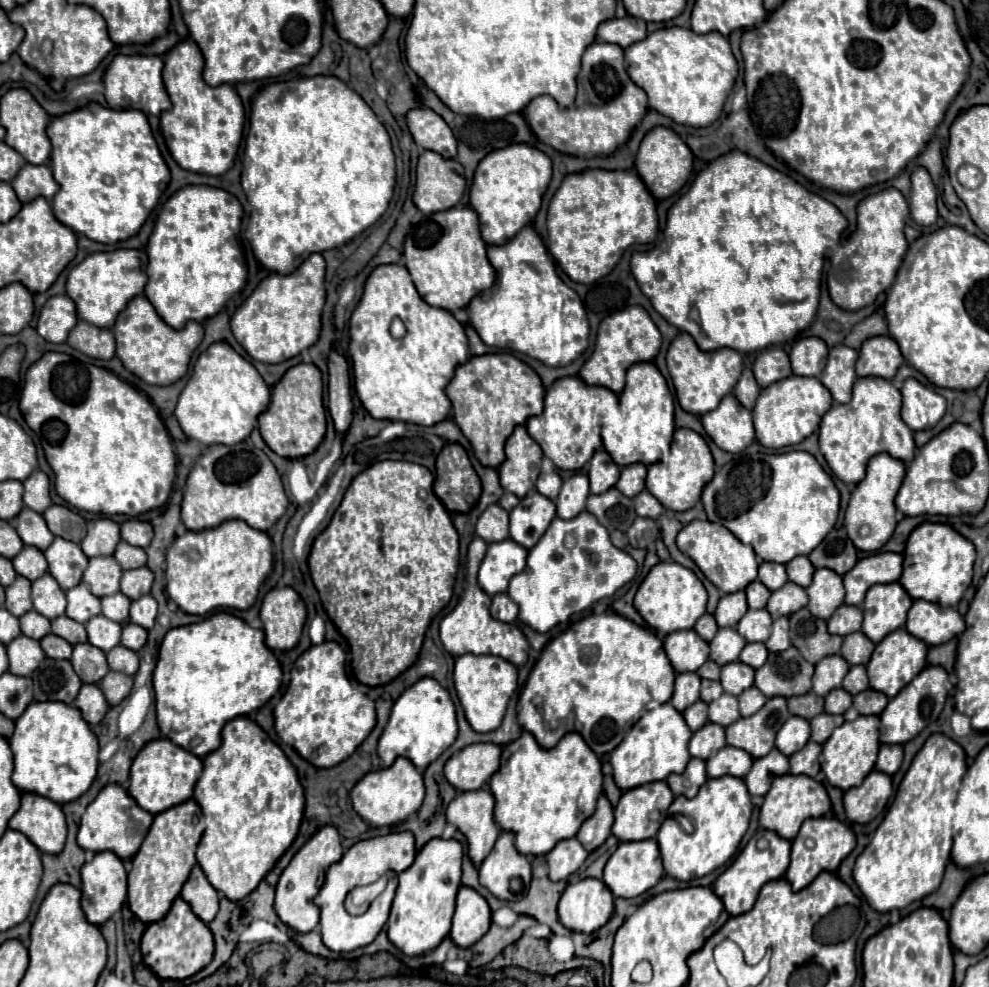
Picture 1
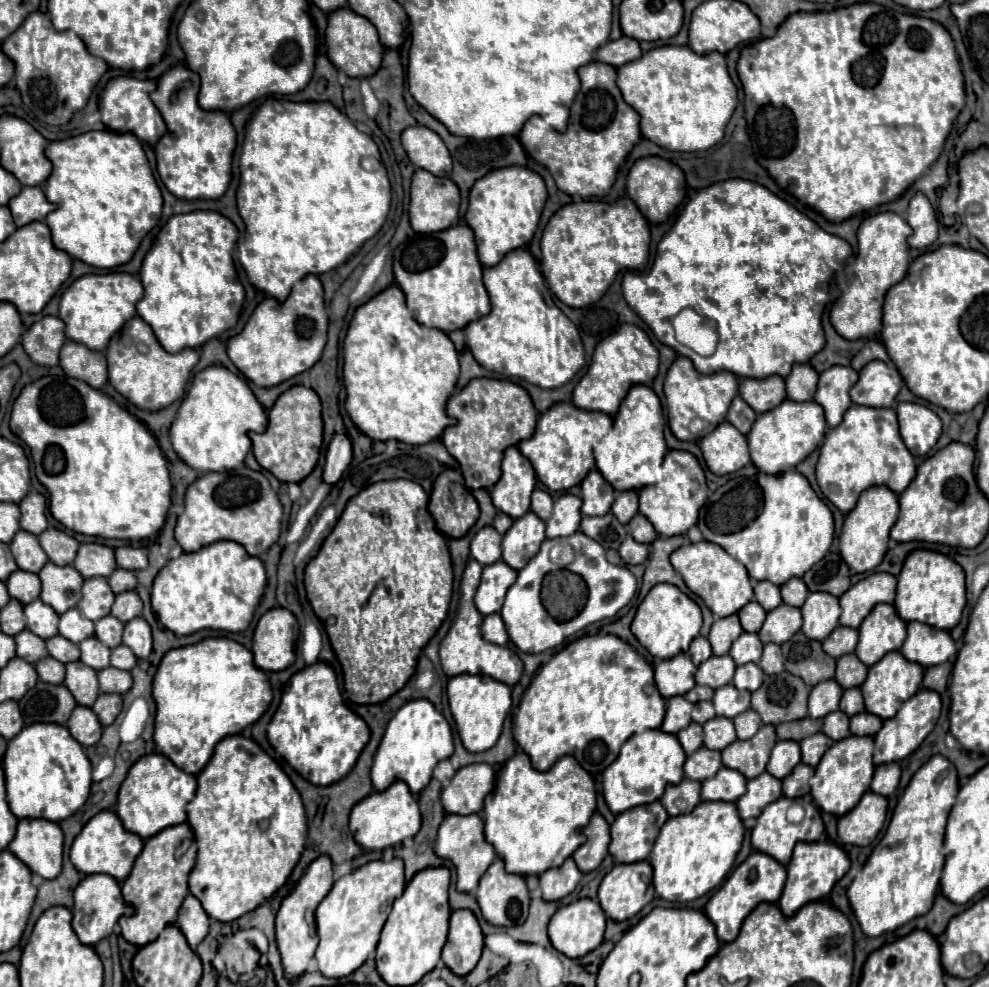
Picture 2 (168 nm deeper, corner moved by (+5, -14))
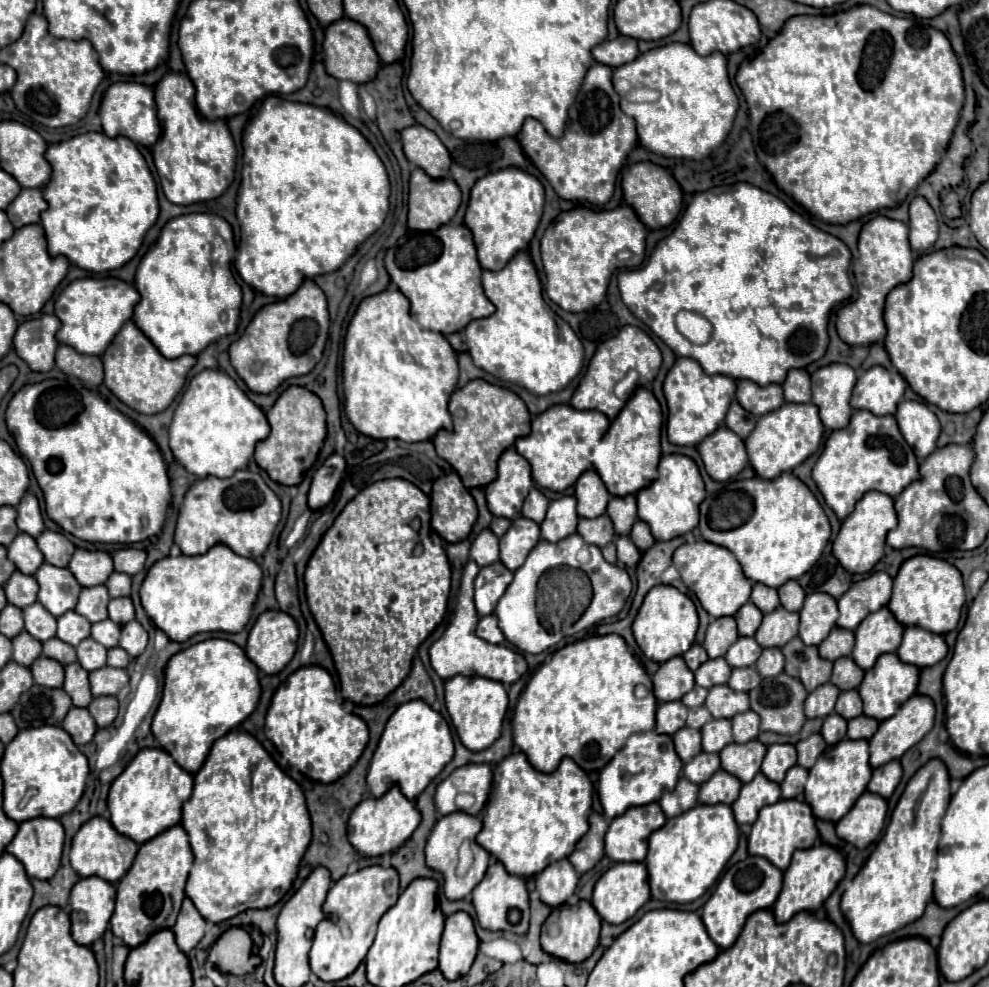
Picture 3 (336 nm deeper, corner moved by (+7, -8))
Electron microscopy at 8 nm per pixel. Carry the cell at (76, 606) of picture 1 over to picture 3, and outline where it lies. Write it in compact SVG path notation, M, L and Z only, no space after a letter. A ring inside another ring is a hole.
M74 610L64 612L62 616L58 616L58 632L56 636L72 646L76 646L80 640L90 636L90 622L88 618L80 616Z

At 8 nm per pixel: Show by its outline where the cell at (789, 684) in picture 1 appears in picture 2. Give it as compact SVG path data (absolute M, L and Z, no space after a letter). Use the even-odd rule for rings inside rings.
M790 672L766 676L764 684L752 692L752 710L762 718L762 724L794 722L808 716L808 694L810 688Z

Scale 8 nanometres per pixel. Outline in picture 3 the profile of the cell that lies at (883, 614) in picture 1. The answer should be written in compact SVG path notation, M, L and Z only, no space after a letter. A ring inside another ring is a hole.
M884 606L878 612L868 614L854 630L854 634L856 634L856 646L852 650L852 658L854 662L858 662L858 666L862 666L862 670L868 670L870 666L874 666L880 654L898 650L904 626Z

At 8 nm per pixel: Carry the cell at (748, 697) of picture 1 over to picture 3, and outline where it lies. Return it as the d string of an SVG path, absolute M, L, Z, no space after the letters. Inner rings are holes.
M746 710L742 714L736 714L732 718L732 732L734 732L734 742L738 744L744 744L748 740L754 740L758 736L758 724L760 724L760 718L758 714L754 714L752 710Z

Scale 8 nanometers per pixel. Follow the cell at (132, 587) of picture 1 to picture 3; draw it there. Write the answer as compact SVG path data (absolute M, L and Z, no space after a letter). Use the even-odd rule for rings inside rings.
M124 596L124 598L112 598L110 604L108 604L108 616L110 616L110 620L114 620L120 626L124 626L126 622L134 620L132 600L128 596Z

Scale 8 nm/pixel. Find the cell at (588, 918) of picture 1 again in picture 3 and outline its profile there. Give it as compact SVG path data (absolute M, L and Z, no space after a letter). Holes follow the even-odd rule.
M580 900L574 906L562 904L562 906L552 910L552 914L548 916L548 920L542 926L542 948L548 954L558 956L566 962L572 962L572 964L582 962L594 952L594 948L598 944L600 924L602 924L602 920L600 920L598 912L594 910L594 906L588 900Z

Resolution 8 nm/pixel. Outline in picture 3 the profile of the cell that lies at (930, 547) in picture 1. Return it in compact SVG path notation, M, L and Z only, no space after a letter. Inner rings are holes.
M918 554L908 558L896 578L894 578L894 592L888 602L892 614L904 626L922 626L934 634L948 634L958 626L960 612L964 606L964 584L962 574L956 566L948 564L942 558L934 558L928 554Z

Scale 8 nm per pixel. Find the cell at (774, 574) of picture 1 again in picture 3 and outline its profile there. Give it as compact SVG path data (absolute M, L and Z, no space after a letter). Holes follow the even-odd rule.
M756 582L754 588L752 588L752 602L754 602L764 614L770 612L770 610L774 610L774 608L780 604L776 588L770 588L770 586L760 584L760 582Z

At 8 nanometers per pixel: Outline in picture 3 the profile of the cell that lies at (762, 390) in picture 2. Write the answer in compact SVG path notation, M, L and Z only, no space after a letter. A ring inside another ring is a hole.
M738 380L736 400L746 410L750 410L754 416L762 416L762 414L768 414L770 410L776 410L778 406L782 406L784 394L782 394L780 384L758 386L752 380Z

